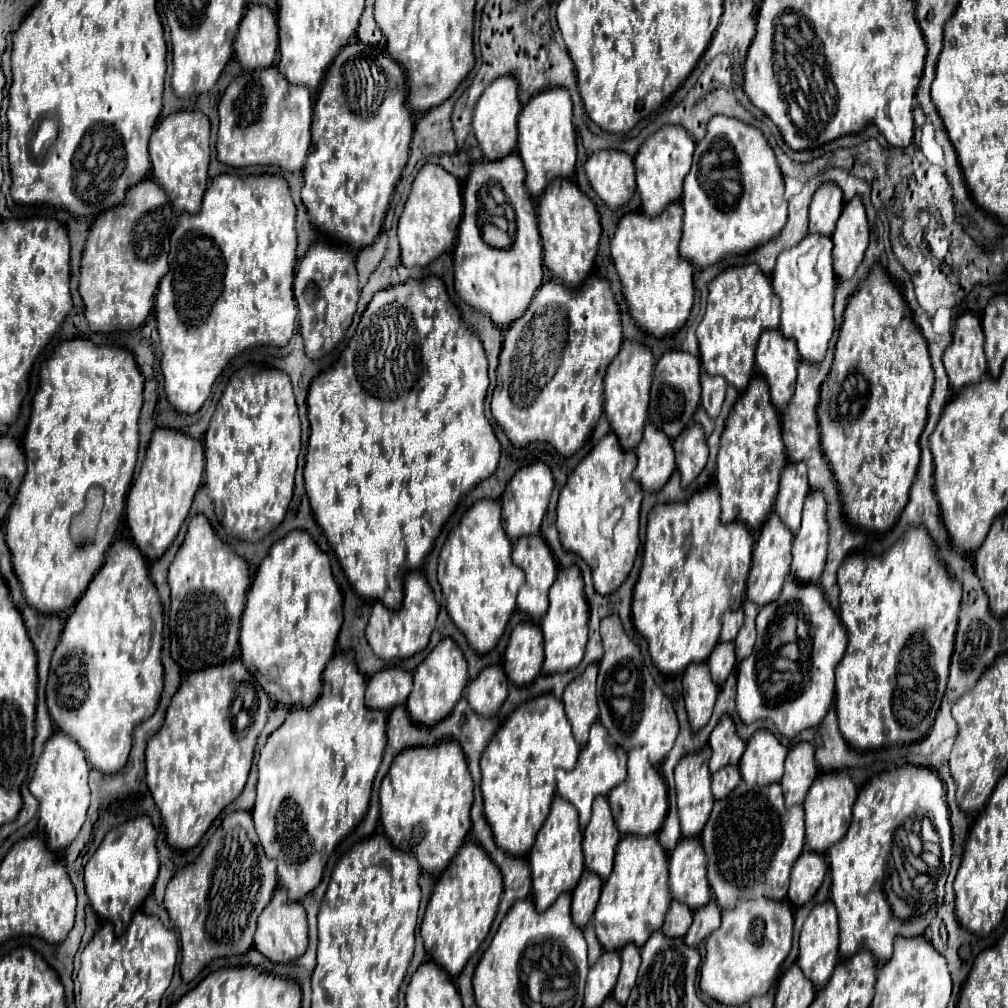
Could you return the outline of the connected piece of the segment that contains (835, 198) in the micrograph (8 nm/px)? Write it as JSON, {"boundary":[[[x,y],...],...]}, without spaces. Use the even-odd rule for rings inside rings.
{"boundary":[[[834,183],[820,185],[810,205],[810,233],[832,235],[842,209],[844,201],[840,187]]]}

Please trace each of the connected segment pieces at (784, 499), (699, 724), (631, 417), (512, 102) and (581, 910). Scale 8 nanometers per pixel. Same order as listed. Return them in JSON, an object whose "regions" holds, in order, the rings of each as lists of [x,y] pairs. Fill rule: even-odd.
{"regions":[[[[788,463],[782,469],[780,477],[780,491],[776,497],[774,513],[790,527],[790,531],[796,535],[800,529],[800,515],[804,497],[808,495],[808,475],[804,463]]],[[[706,663],[690,665],[684,673],[684,701],[692,731],[700,731],[708,723],[714,711],[716,695],[718,687],[712,683]]],[[[624,341],[620,353],[610,363],[604,377],[604,411],[610,421],[612,431],[618,435],[622,449],[634,451],[642,439],[642,431],[648,419],[648,401],[650,401],[650,383],[654,373],[654,355],[646,345]]],[[[510,75],[498,77],[478,99],[476,109],[474,109],[472,129],[474,129],[474,135],[478,139],[478,145],[486,157],[486,161],[500,161],[506,155],[514,153],[514,149],[516,149],[516,123],[518,123],[520,109],[522,109],[522,105],[518,101],[518,83]]],[[[584,871],[572,893],[572,921],[580,929],[592,919],[596,903],[600,899],[602,879],[592,871]]]]}

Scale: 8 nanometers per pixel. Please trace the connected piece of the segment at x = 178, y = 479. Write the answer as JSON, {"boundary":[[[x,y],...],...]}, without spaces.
{"boundary":[[[156,429],[146,449],[142,469],[132,483],[126,501],[126,523],[132,543],[150,561],[160,559],[176,539],[192,499],[202,485],[204,447],[198,439],[174,429]]]}

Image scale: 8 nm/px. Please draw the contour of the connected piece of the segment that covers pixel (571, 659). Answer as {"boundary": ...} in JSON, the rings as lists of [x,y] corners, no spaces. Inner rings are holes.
{"boundary":[[[578,567],[560,569],[558,577],[548,595],[550,611],[542,619],[542,633],[544,633],[544,671],[546,673],[564,673],[580,665],[586,649],[586,635],[588,635],[588,603],[582,589],[582,579]]]}

